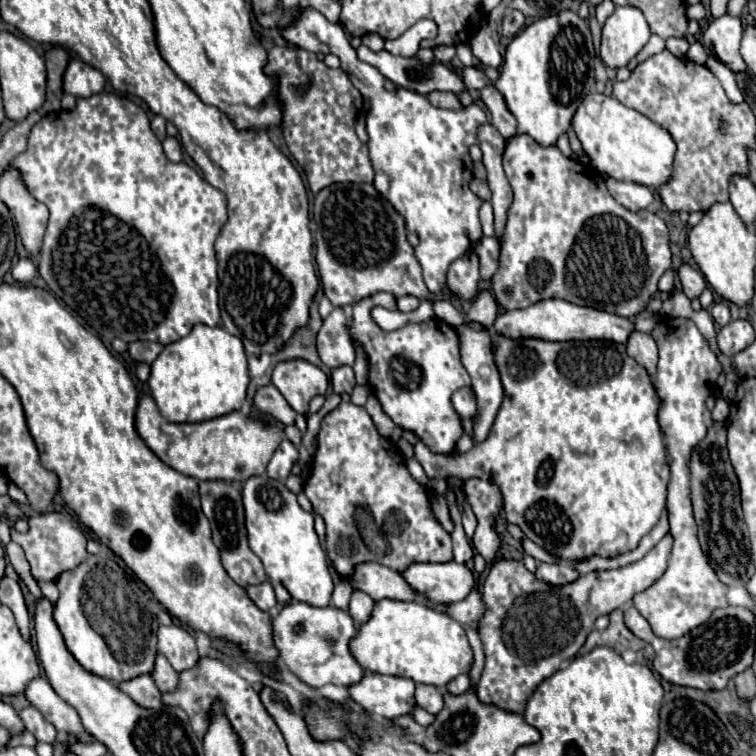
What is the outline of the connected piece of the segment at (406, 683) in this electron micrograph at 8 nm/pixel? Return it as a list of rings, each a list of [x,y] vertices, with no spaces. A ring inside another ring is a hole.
[[[367,672],[361,682],[351,684],[347,692],[353,702],[363,706],[365,712],[389,720],[409,714],[415,706],[415,682],[401,676]]]

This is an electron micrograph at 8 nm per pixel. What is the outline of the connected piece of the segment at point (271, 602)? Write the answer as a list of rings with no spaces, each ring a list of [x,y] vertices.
[[[269,582],[257,584],[257,586],[249,586],[247,588],[247,596],[253,600],[253,604],[259,610],[269,610],[269,606],[277,606],[275,592],[273,592],[273,588],[271,588]]]

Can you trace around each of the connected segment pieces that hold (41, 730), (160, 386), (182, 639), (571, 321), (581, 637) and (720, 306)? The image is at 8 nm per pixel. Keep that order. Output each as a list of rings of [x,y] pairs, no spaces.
[[[29,706],[29,708],[21,710],[19,716],[21,716],[25,728],[27,728],[39,742],[55,742],[57,730],[53,728],[53,724],[49,724],[49,722],[41,716],[41,712],[37,712],[37,708]]]
[[[197,324],[189,336],[173,344],[167,344],[161,356],[157,356],[157,360],[151,364],[151,376],[149,376],[151,396],[155,398],[159,412],[167,418],[167,422],[203,422],[235,412],[245,402],[247,386],[249,386],[249,370],[247,370],[247,354],[243,342],[221,326],[209,328],[205,324]]]
[[[159,626],[159,652],[169,660],[169,664],[177,670],[191,670],[199,662],[199,652],[193,636],[181,626]]]
[[[561,298],[553,300],[541,300],[529,308],[523,310],[511,310],[497,316],[493,328],[509,338],[543,338],[543,340],[613,340],[627,344],[631,332],[635,330],[635,324],[631,318],[623,318],[611,312],[601,312],[589,306],[577,306]]]
[[[667,534],[641,560],[617,570],[581,574],[575,582],[563,586],[543,584],[519,560],[499,560],[481,592],[485,614],[479,620],[479,638],[483,642],[485,668],[475,686],[479,702],[515,714],[523,712],[537,684],[577,656],[599,616],[629,606],[637,592],[643,592],[663,576],[671,544],[673,538]]]
[[[717,302],[717,304],[713,304],[713,308],[711,308],[711,316],[713,316],[713,320],[715,320],[719,326],[725,326],[725,324],[731,320],[731,314],[729,314],[729,308],[727,308],[725,302]]]

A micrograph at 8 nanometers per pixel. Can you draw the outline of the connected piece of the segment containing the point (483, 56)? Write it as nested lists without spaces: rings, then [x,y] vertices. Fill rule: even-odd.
[[[489,28],[479,30],[479,32],[471,38],[471,50],[473,50],[473,56],[479,60],[481,66],[499,68],[501,62],[503,62],[501,52],[499,52],[497,44],[495,44],[493,38],[491,38]]]

